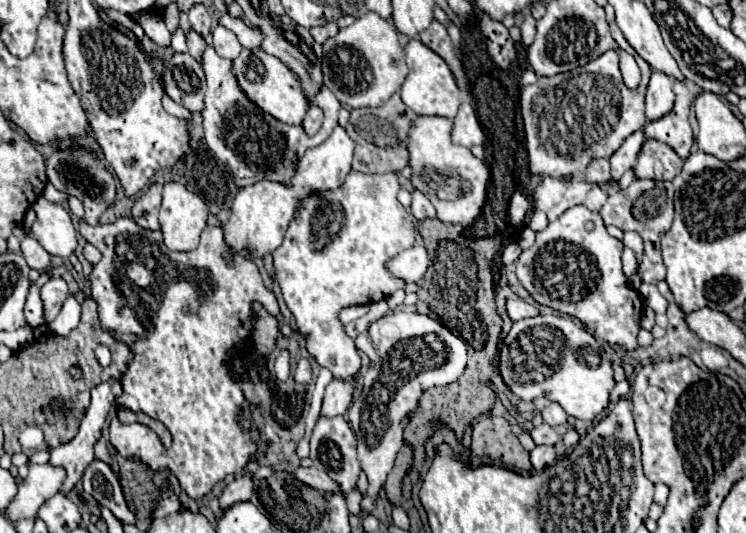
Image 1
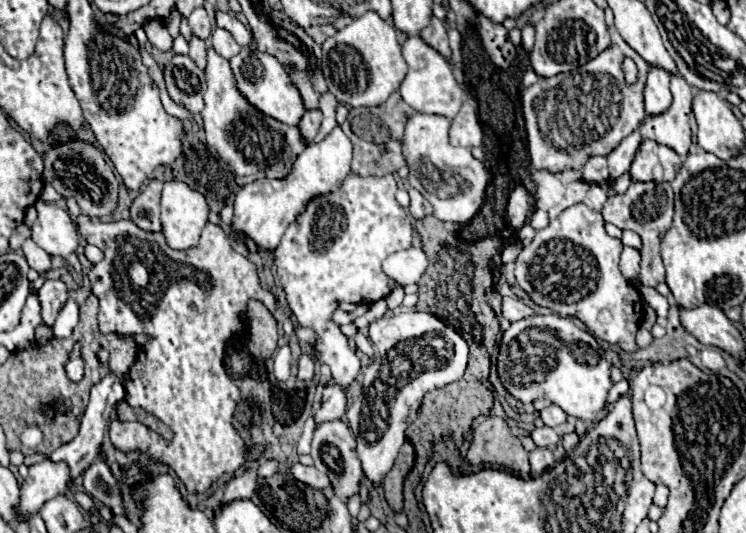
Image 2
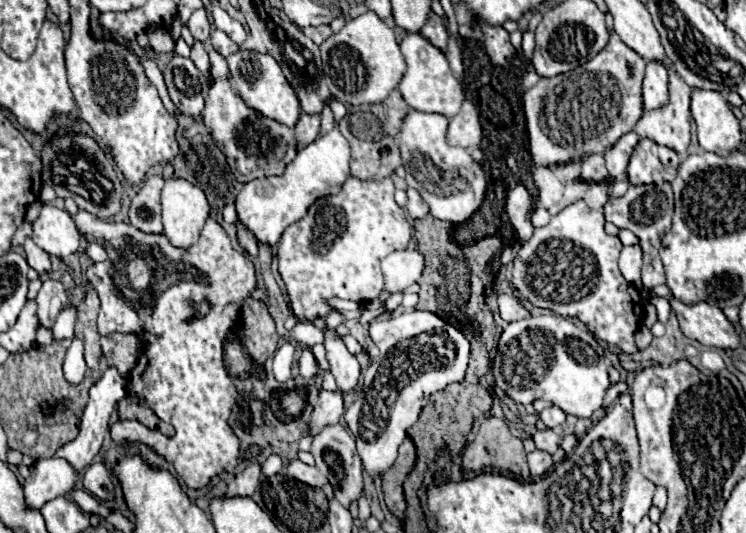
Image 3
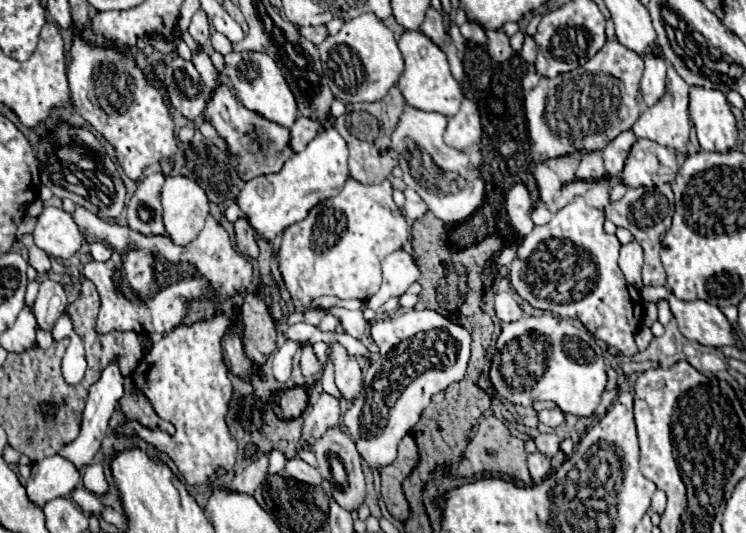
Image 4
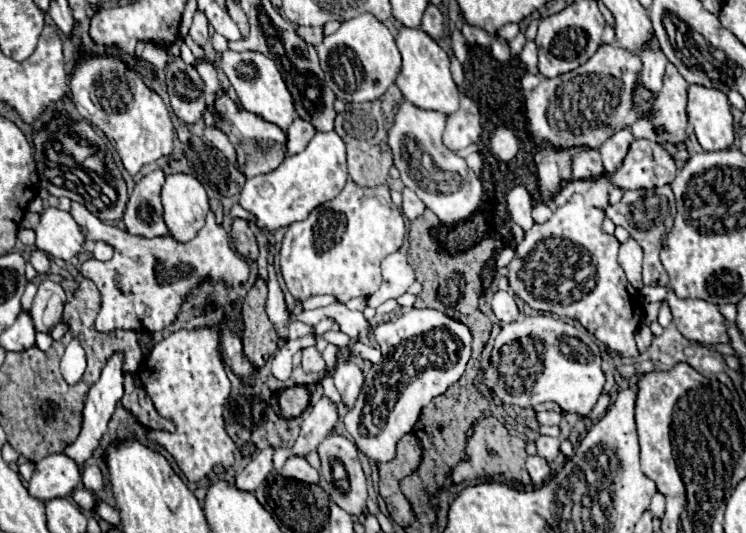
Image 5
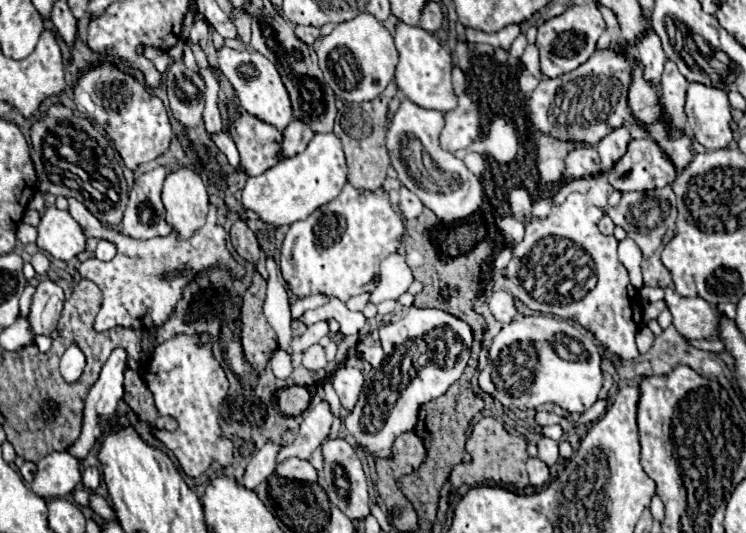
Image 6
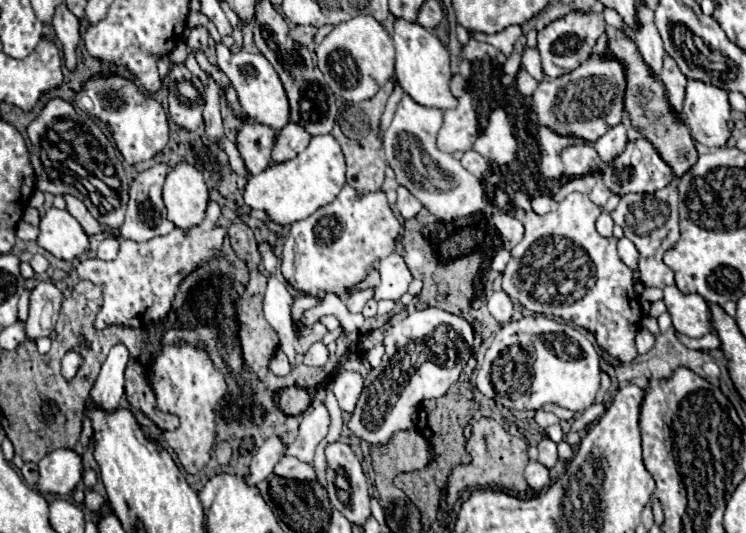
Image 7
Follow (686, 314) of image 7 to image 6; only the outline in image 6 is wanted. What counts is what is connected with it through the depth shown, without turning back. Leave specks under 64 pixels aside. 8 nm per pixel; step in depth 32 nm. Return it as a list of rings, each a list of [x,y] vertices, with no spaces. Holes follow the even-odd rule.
[[[672,286],[664,288],[664,292],[664,302],[674,318],[672,322],[684,338],[702,340],[718,334],[718,312],[712,304],[708,304],[700,296],[684,298]]]

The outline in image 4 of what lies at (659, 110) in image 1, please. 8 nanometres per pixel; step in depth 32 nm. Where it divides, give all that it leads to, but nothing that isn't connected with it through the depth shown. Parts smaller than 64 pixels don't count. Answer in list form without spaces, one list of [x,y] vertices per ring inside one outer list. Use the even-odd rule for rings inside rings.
[[[644,54],[642,58],[646,68],[640,80],[640,88],[642,88],[644,102],[652,106],[664,94],[664,76],[666,76],[668,60],[662,54]]]

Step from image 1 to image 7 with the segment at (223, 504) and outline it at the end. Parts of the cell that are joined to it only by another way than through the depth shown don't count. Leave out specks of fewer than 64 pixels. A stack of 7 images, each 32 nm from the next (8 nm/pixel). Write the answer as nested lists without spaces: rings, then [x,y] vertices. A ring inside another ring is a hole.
[[[270,436],[252,458],[248,484],[258,484],[266,480],[266,476],[272,474],[272,468],[276,466],[276,462],[286,454],[286,448],[288,446],[278,436]]]

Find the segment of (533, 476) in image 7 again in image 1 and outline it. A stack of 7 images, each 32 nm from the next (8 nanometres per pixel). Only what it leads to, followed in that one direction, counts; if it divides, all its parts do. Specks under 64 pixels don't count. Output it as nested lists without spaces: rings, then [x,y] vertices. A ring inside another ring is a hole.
[[[536,446],[530,452],[530,462],[532,462],[532,468],[536,472],[540,472],[540,470],[556,464],[556,452],[552,446]]]

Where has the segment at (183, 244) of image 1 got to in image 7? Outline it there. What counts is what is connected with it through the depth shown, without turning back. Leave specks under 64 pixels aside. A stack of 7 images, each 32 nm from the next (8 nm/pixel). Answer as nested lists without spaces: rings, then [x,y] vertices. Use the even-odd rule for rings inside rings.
[[[188,162],[176,164],[166,176],[164,204],[168,208],[168,220],[178,228],[200,224],[208,206],[208,188],[202,172]]]

